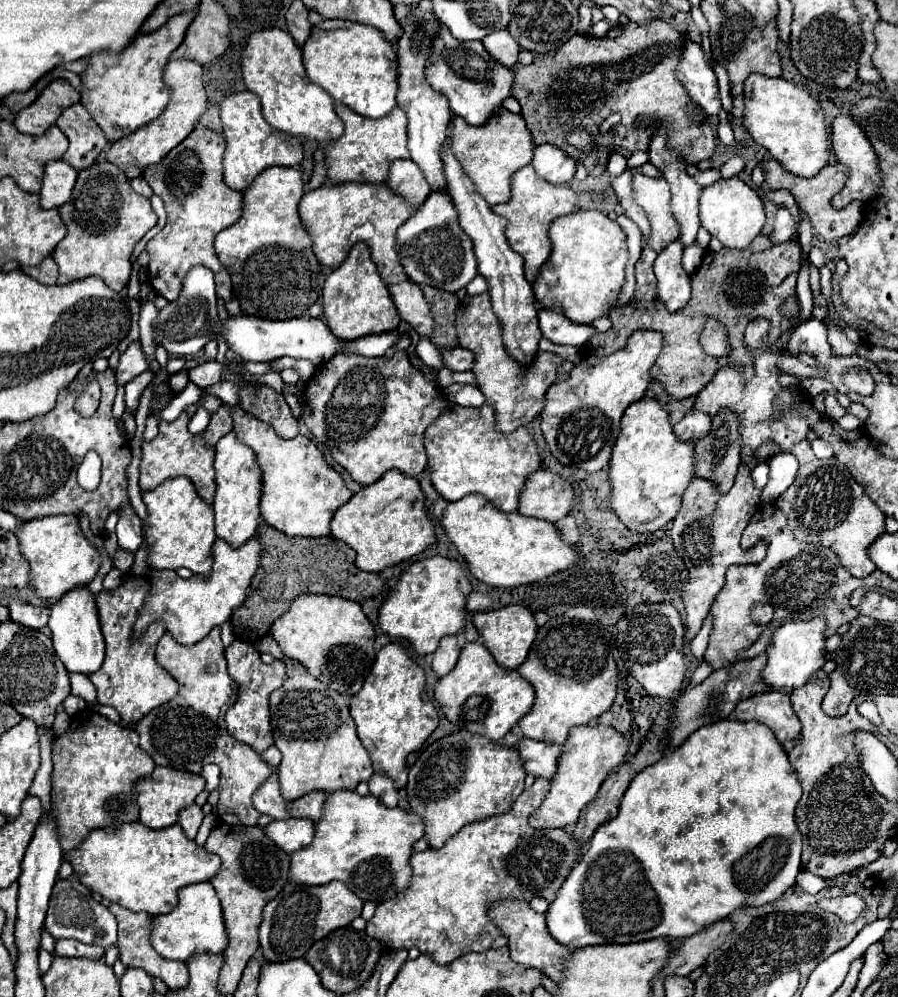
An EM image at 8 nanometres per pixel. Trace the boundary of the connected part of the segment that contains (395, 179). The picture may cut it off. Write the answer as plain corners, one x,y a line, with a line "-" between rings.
411,159
393,161
389,167
389,187
407,197
413,205
423,205
431,193
431,185
423,181
423,173
419,173
419,165

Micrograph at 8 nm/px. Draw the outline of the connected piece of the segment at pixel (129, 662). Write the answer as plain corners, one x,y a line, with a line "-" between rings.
127,577
119,587
111,591
101,591
95,595
97,613
101,631
105,637
105,661
97,673
89,679
97,689
99,705
111,705
121,715
121,723
131,723
143,719
151,709
171,701
179,693
179,683
157,663
155,647
161,635
165,633
165,625
161,621
153,621
149,629
133,639
133,625
145,605
145,599
151,593
151,583
147,577

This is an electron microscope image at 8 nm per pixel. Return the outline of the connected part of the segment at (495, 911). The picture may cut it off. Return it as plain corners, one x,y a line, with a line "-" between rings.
499,901
491,909
491,919
499,925
499,929
503,931
503,935
509,937
511,959
515,963
521,963
521,965
535,967
535,969
543,971
553,981
561,981
573,949
567,947
567,945
559,945
551,937
551,933
547,933
545,915
547,913
535,913
529,907
529,903
525,903
525,901

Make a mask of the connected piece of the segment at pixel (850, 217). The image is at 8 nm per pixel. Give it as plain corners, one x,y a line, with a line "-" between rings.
775,159
763,161
763,171
765,171
765,181
773,187
773,189
789,189
795,195
795,201
803,207
811,219
811,225
819,231
819,235
825,241
833,241
833,239
841,239
845,235
851,235
859,223
863,221
863,203
861,201
853,201
851,205
843,207
843,209
835,209
831,205
831,197
835,193
839,193
843,189
843,185
847,183
847,167
845,165
827,165
821,173
817,173
815,177
803,179
803,177
795,177
793,173
787,173

